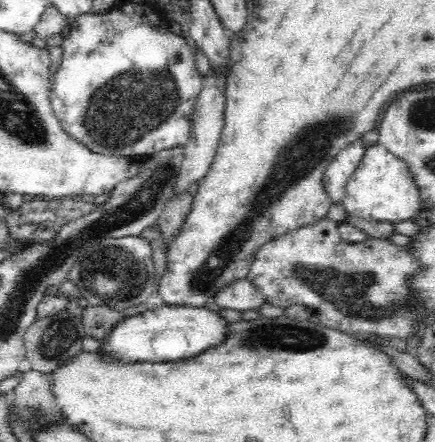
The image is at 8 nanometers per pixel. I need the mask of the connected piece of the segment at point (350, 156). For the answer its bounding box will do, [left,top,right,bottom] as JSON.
[321,139,364,202]

